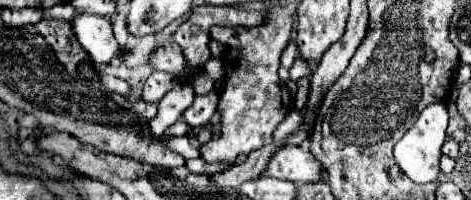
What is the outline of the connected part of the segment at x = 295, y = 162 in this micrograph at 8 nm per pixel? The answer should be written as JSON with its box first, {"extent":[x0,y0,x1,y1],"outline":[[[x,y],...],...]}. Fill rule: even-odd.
{"extent":[265,146,323,184],"outline":[[[285,146],[269,160],[265,174],[295,184],[311,184],[321,180],[323,166],[305,146]]]}

